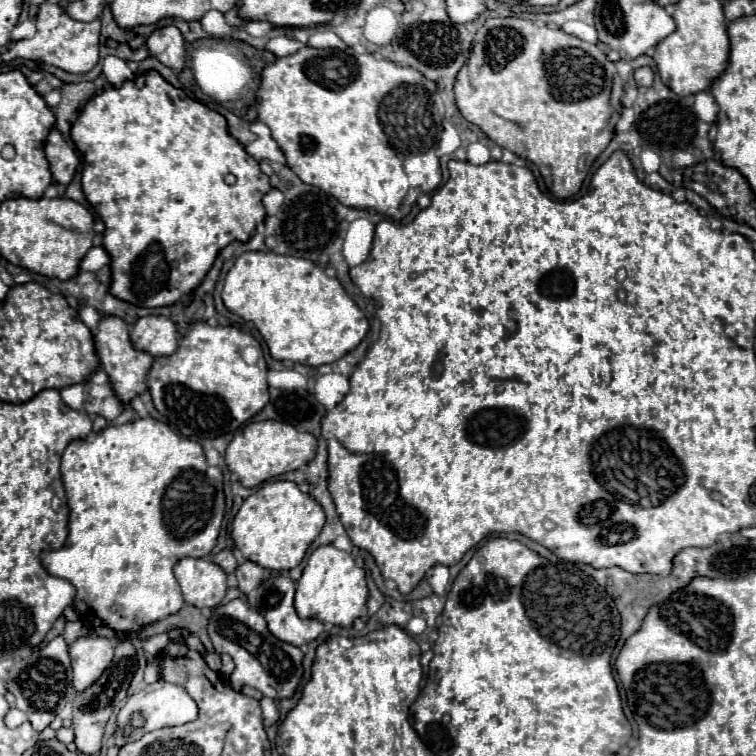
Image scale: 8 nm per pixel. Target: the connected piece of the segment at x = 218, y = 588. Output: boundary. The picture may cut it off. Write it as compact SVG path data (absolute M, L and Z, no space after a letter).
M184 558L174 566L182 596L196 608L216 608L226 596L226 572L206 558Z

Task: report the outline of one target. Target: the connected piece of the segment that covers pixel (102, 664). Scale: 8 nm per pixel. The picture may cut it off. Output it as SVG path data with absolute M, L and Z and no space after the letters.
M98 636L78 638L70 646L76 692L84 692L86 688L90 688L108 668L112 656L114 656L114 642L110 642L108 638L98 638Z

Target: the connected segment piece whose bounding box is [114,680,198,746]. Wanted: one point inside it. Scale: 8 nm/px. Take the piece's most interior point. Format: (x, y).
(161, 704)

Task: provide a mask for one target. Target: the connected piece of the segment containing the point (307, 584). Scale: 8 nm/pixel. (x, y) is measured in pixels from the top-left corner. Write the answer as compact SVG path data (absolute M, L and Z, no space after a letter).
M332 544L316 548L304 570L300 580L296 582L296 598L294 608L302 618L316 618L320 622L330 622L334 626L352 626L356 618L364 618L368 614L366 608L368 588L366 588L366 574L358 568L348 552L334 548Z

